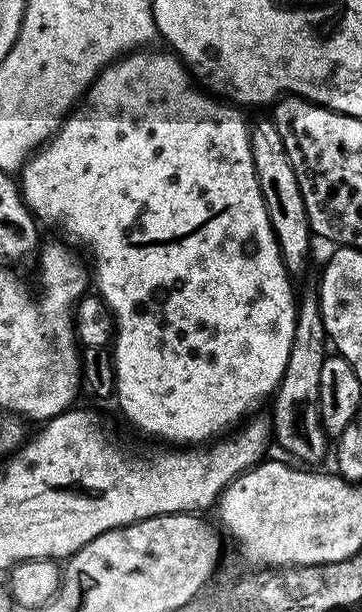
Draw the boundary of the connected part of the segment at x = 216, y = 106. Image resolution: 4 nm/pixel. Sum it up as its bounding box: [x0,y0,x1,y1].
[21,47,297,447]

